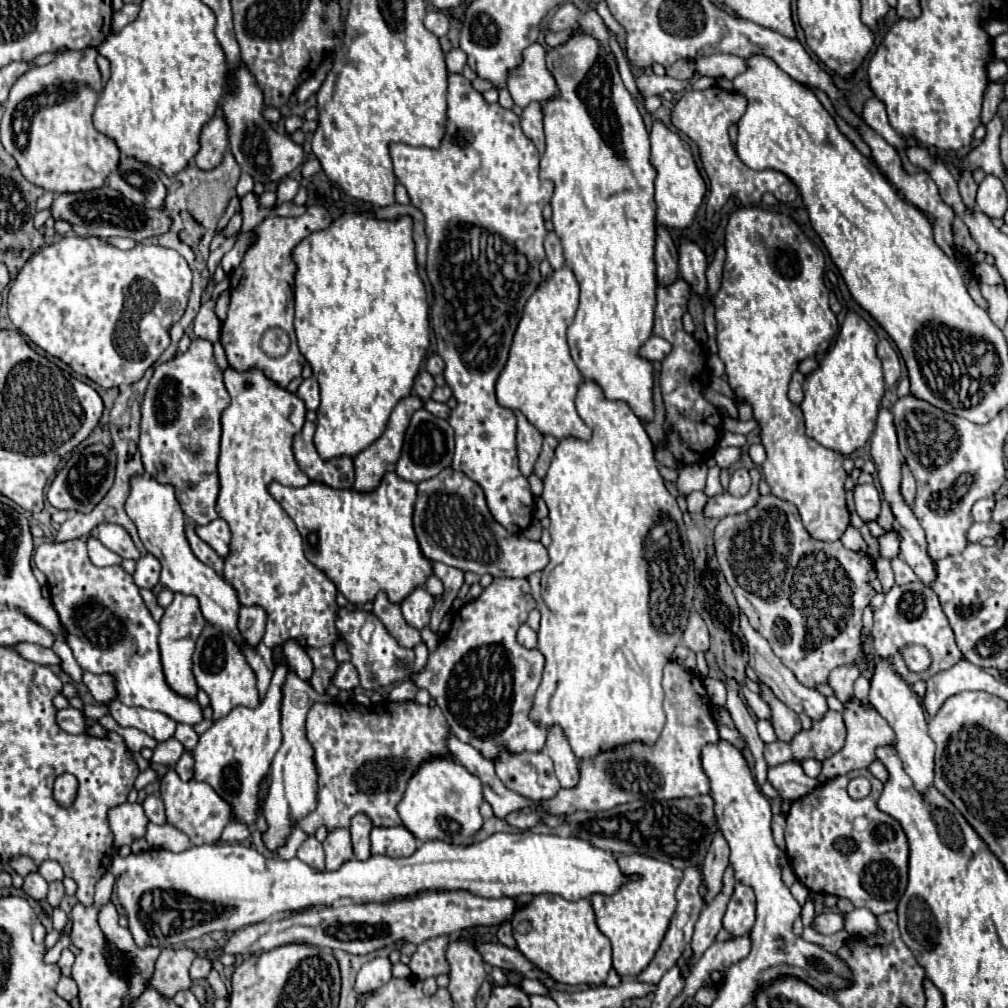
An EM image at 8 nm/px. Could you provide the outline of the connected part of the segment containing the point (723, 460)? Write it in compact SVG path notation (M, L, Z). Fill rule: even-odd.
M720 447L715 452L714 458L720 468L729 468L729 466L741 460L741 449L737 447Z

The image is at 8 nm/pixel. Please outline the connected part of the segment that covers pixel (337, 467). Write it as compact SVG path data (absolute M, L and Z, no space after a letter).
M305 422L301 434L295 436L293 442L293 454L299 464L299 468L317 482L323 482L333 488L351 488L353 486L353 460L349 456L339 456L331 460L323 460L317 454L317 448L313 444L315 424Z

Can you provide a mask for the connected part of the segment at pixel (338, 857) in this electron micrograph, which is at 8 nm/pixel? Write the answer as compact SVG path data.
M347 828L329 830L329 834L323 842L323 850L325 850L325 868L327 870L337 870L343 862L353 858L351 832Z

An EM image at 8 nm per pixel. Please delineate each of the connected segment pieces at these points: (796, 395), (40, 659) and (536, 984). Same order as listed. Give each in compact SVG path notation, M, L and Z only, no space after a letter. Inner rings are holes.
M795 372L793 378L791 378L791 384L789 384L789 400L793 404L801 404L801 398L803 398L803 374L801 372Z
M19 642L17 646L13 646L25 660L49 666L49 664L59 664L59 658L55 656L55 652L51 648L43 648L37 644L29 644L29 642Z
M523 978L518 987L520 987L526 994L529 995L547 995L549 993L549 988L541 984L539 981L527 978Z

